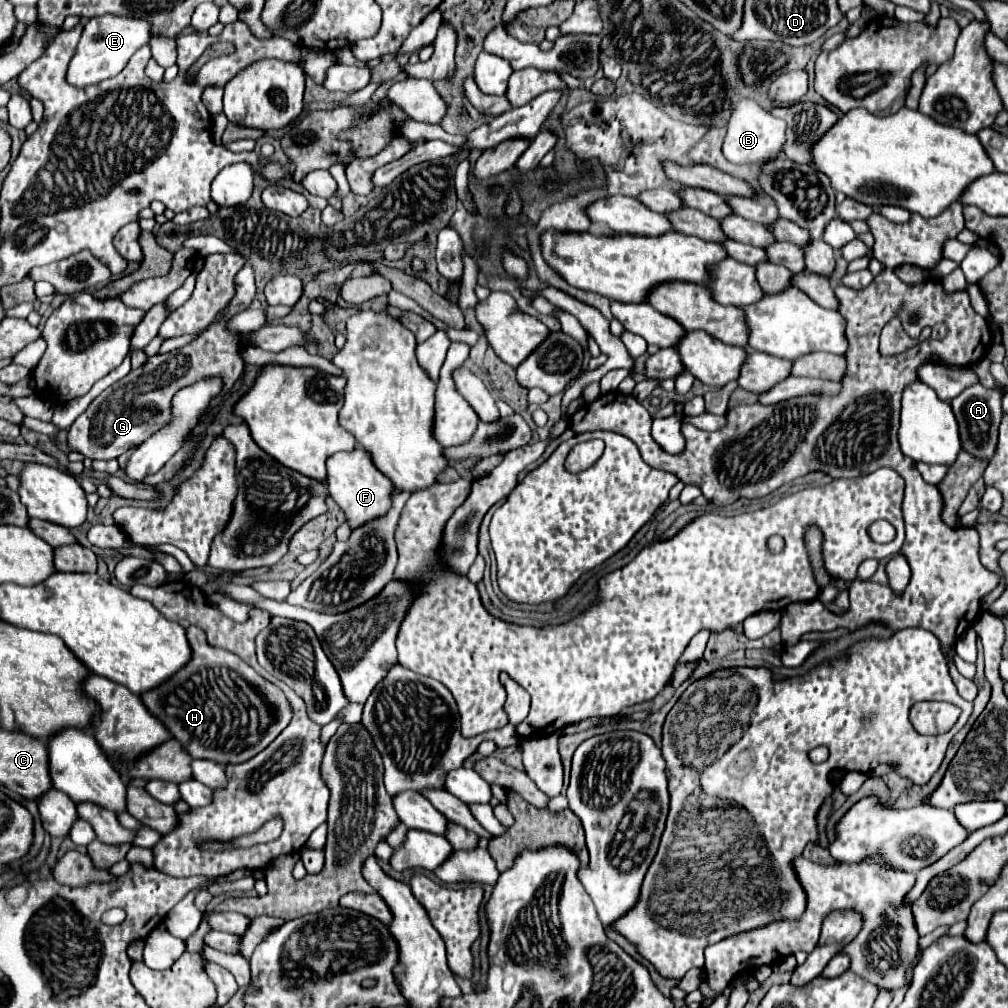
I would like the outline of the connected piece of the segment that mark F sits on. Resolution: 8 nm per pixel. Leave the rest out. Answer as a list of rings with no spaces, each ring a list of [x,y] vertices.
[[[356,447],[352,453],[338,453],[328,459],[328,493],[330,497],[340,505],[340,509],[346,513],[346,523],[350,529],[358,529],[366,525],[368,521],[380,519],[390,511],[394,485],[386,475],[382,475],[374,463],[370,463],[370,457],[366,457],[366,451],[360,451]]]

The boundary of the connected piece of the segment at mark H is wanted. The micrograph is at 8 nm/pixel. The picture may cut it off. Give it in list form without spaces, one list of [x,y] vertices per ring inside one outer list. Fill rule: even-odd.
[[[196,629],[186,635],[192,647],[192,659],[186,665],[186,671],[178,671],[172,679],[162,683],[162,687],[146,691],[142,701],[158,719],[162,719],[162,723],[166,723],[174,739],[178,739],[194,759],[210,759],[224,767],[250,761],[290,723],[292,705],[274,683],[260,677],[238,655],[208,645],[202,631]],[[238,679],[244,679],[250,689],[234,689],[238,687],[234,683]]]

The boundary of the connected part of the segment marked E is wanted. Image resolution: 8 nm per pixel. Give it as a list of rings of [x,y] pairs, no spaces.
[[[112,13],[100,15],[100,17],[92,17],[86,25],[84,25],[84,33],[82,39],[76,47],[76,53],[68,65],[68,73],[66,79],[70,85],[76,87],[88,87],[94,83],[100,83],[104,79],[110,79],[114,75],[118,75],[128,59],[146,43],[150,43],[152,39],[152,31],[150,31],[150,23],[146,23],[144,19],[134,19],[134,17],[118,17]]]

